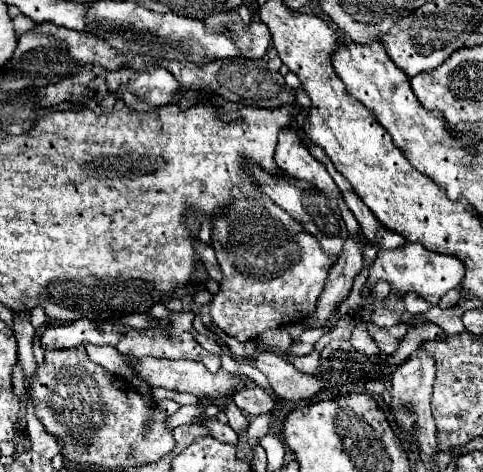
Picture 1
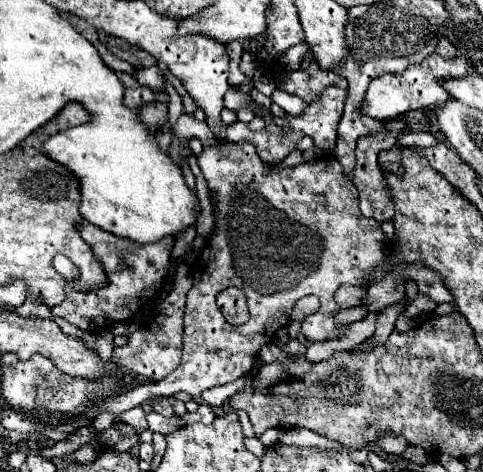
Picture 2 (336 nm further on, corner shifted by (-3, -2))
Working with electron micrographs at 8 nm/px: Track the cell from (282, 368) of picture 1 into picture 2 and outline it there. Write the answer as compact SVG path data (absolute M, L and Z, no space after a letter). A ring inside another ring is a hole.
M396 434L394 436L380 436L378 440L374 440L384 452L388 454L402 454L408 446L408 442L404 442L404 438L398 438Z

